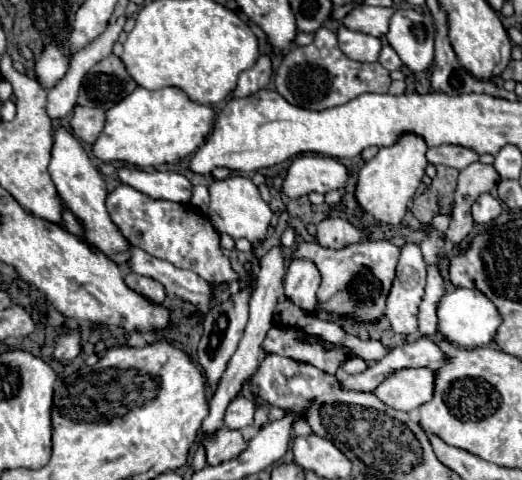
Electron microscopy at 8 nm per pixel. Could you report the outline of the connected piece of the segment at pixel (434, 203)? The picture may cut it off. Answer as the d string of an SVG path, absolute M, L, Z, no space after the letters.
M446 165L436 167L436 177L432 179L432 187L424 193L418 193L410 207L410 211L420 223L430 225L434 211L446 211L446 213L452 211L456 177L458 177L456 169L446 167Z

